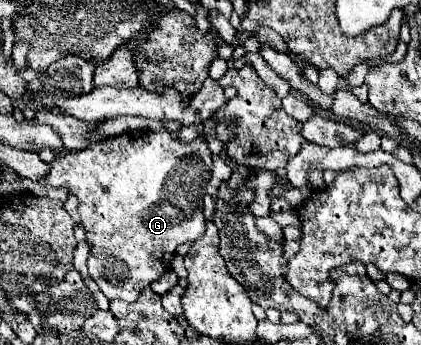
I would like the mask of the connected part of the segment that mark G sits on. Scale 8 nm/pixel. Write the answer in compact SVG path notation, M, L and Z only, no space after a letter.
M130 131L118 137L96 141L82 151L68 151L64 157L58 155L50 165L46 185L66 185L76 193L80 201L78 213L82 215L82 227L86 229L86 241L92 247L88 257L88 271L100 291L110 301L136 301L140 289L148 287L170 267L172 255L180 243L196 241L204 235L202 197L206 195L210 177L212 153L204 135L190 143L182 143L170 131Z

